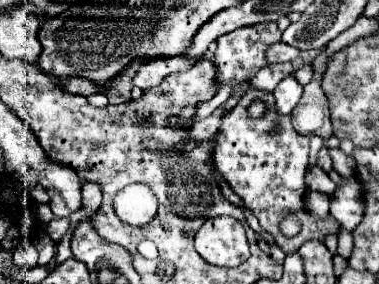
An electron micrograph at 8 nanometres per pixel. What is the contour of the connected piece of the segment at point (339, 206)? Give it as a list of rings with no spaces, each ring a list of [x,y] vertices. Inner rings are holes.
[[[349,180],[345,186],[337,186],[331,194],[331,216],[339,222],[339,226],[347,232],[353,232],[361,222],[363,214],[363,190],[361,184]]]

